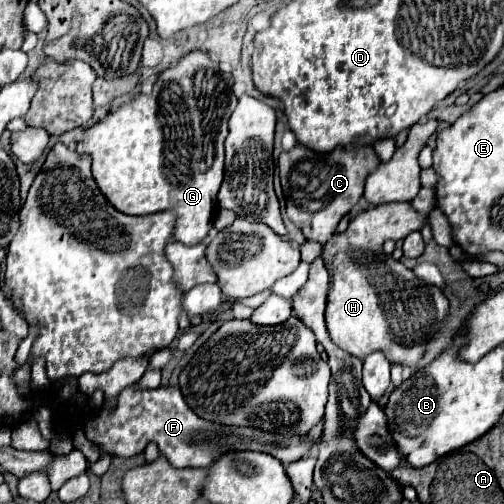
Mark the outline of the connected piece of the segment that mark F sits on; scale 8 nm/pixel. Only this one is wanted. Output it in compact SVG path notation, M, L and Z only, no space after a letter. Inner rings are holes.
M137 384L125 388L117 398L117 410L113 414L107 414L105 408L101 408L95 416L97 428L85 426L85 434L93 438L97 444L101 444L109 454L115 456L135 456L145 450L149 442L157 442L161 454L167 456L167 460L175 468L205 468L213 462L213 458L225 454L225 452L237 452L237 450L257 450L271 454L279 458L281 462L293 462L307 454L305 440L289 438L285 440L289 446L281 446L281 438L275 438L263 430L257 428L235 428L235 426L221 426L215 422L207 422L199 418L183 400L181 392L177 388L165 388L159 386L155 390L143 390ZM283 448L293 448L287 454ZM285 454L283 458L279 456Z

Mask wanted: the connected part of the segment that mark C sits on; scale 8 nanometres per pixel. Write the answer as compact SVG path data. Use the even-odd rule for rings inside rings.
M297 144L293 150L283 152L279 156L279 176L281 176L281 186L283 186L283 192L285 192L289 220L297 228L301 228L301 232L305 234L305 238L309 242L325 244L335 234L335 228L337 228L339 220L343 216L347 216L349 210L359 202L359 198L363 196L365 178L379 164L381 164L381 160L379 160L379 156L375 154L375 150L371 146L351 146L349 150L347 148L335 148L333 152L317 154L317 152L311 152L309 148L305 148L305 146Z

